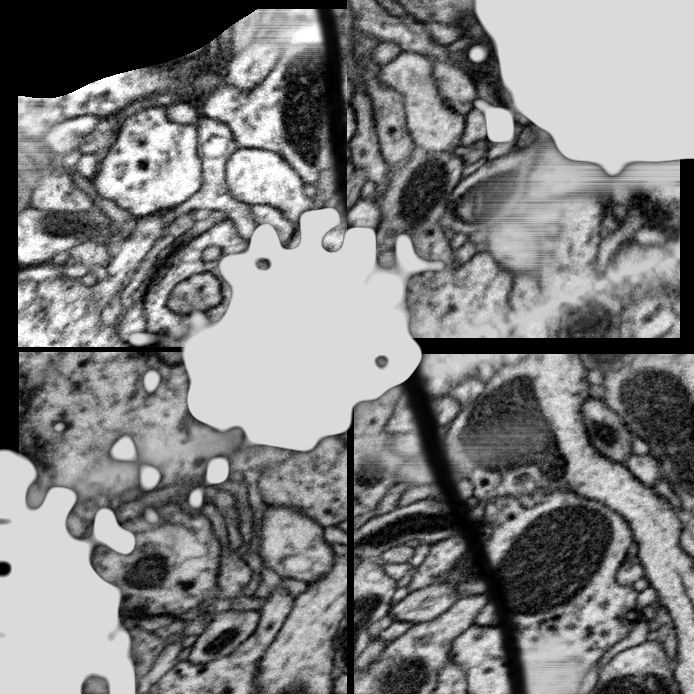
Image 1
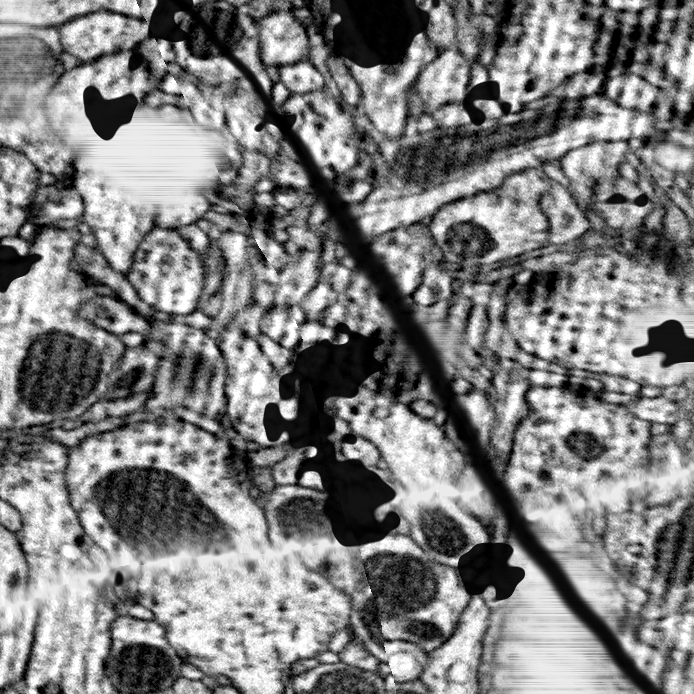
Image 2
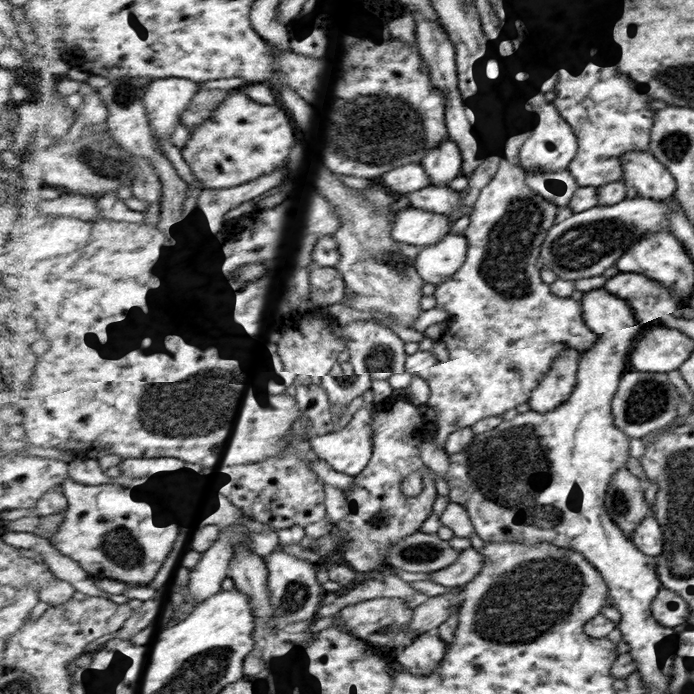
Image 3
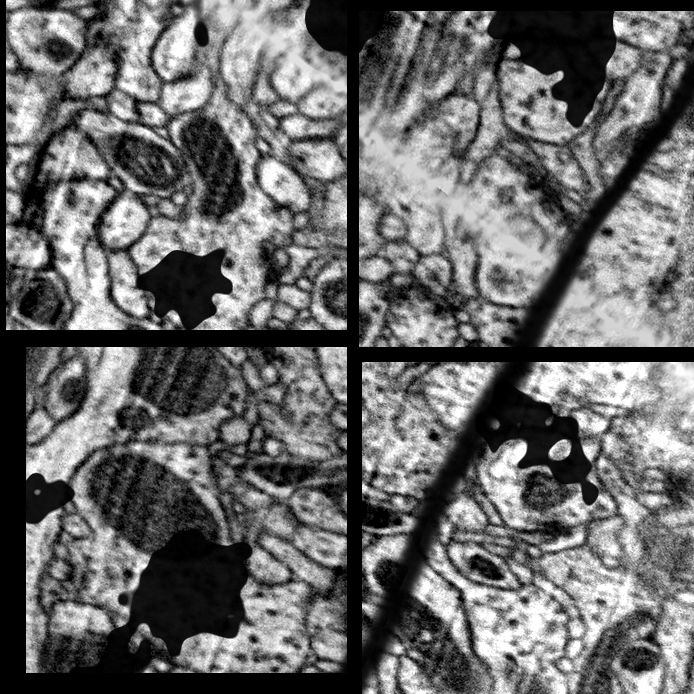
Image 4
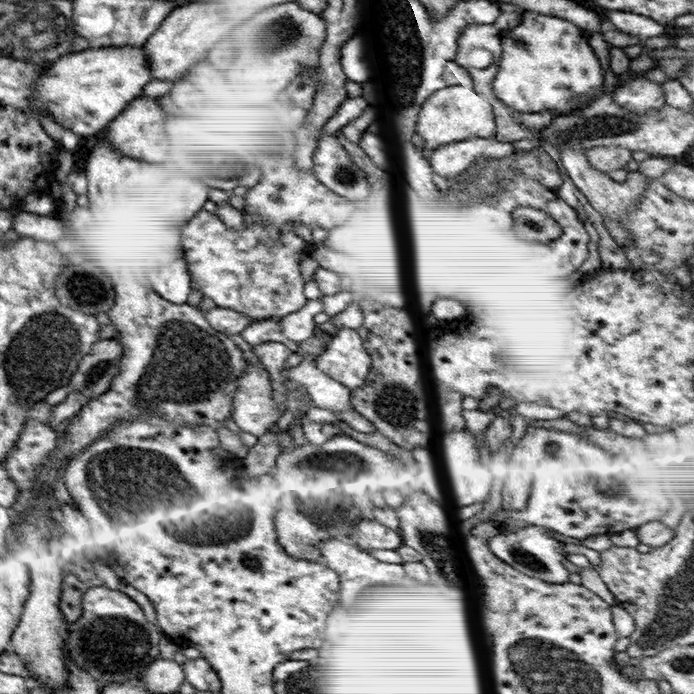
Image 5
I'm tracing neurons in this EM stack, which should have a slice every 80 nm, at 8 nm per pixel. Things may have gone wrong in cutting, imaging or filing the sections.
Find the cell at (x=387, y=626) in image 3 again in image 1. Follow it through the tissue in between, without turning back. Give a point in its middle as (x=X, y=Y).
(x=422, y=605)

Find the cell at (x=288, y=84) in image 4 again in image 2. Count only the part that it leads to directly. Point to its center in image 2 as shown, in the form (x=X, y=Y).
(x=282, y=41)

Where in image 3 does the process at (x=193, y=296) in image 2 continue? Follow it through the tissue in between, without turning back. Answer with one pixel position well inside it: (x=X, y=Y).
(x=555, y=388)

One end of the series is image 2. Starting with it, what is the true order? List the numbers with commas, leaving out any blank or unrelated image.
2, 5, 1, 4, 3

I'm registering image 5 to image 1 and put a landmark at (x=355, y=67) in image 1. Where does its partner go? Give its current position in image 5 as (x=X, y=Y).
(x=342, y=11)

